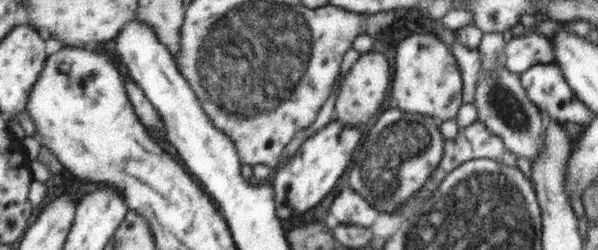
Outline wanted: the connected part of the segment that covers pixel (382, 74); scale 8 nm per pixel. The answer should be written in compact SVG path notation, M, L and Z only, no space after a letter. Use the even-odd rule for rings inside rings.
M374 51L362 53L344 75L334 102L332 119L347 129L364 125L378 111L384 99L388 81L390 81L390 73L388 73L388 61L384 59L384 55L378 55Z

